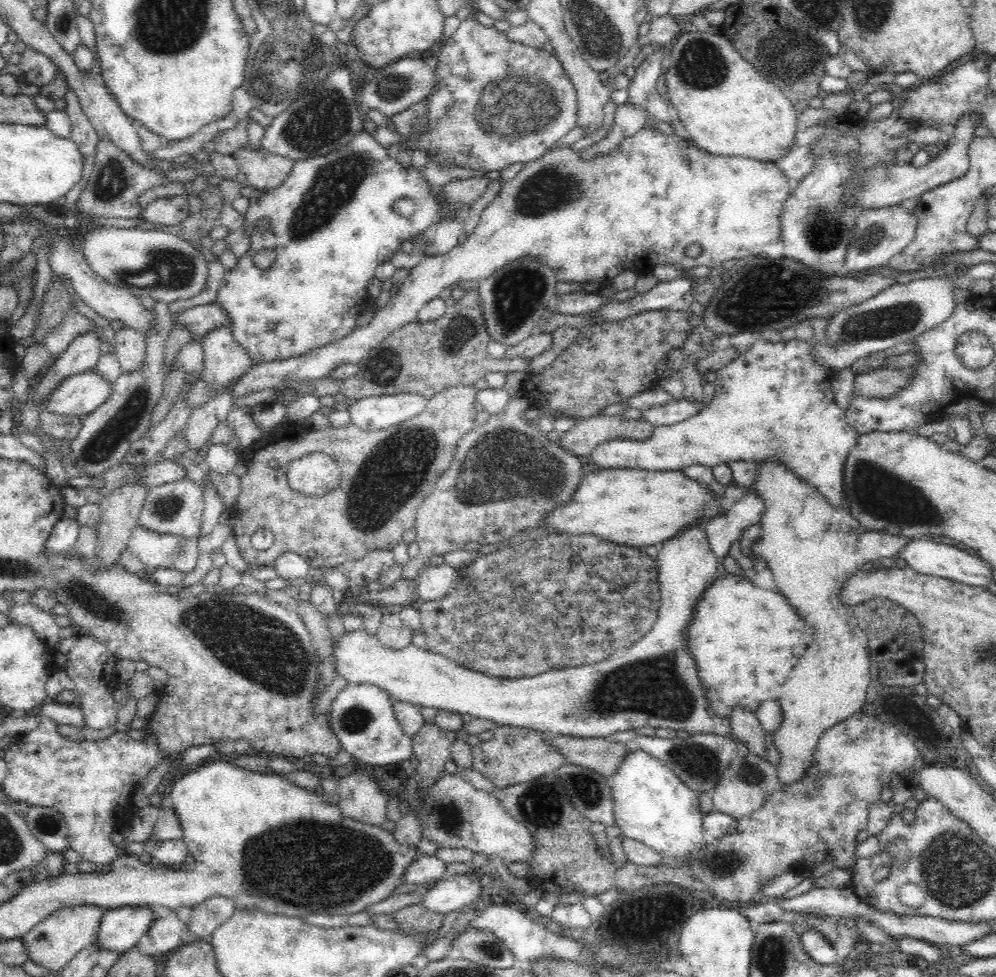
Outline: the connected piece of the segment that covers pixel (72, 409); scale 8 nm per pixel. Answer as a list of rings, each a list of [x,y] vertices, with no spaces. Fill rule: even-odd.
[[[96,370],[68,376],[40,402],[39,413],[86,415],[104,404],[112,390],[113,386]]]

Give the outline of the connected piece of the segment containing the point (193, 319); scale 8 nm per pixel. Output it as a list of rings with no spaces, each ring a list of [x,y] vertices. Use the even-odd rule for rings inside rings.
[[[216,303],[206,304],[206,306],[194,306],[180,312],[173,326],[186,327],[190,331],[192,338],[201,337],[218,328],[218,326],[228,327],[230,322],[224,310]]]

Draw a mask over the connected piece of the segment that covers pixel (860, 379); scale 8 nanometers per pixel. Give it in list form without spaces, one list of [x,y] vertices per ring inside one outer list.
[[[879,367],[866,374],[856,374],[853,390],[862,397],[894,396],[900,388],[908,384],[912,376],[912,367],[901,370]]]

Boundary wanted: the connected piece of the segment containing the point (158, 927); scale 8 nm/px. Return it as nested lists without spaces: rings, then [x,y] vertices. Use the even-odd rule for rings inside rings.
[[[176,913],[154,920],[148,930],[152,945],[156,948],[154,955],[176,950],[181,945],[181,938],[186,934],[186,928],[186,923],[180,921]]]

